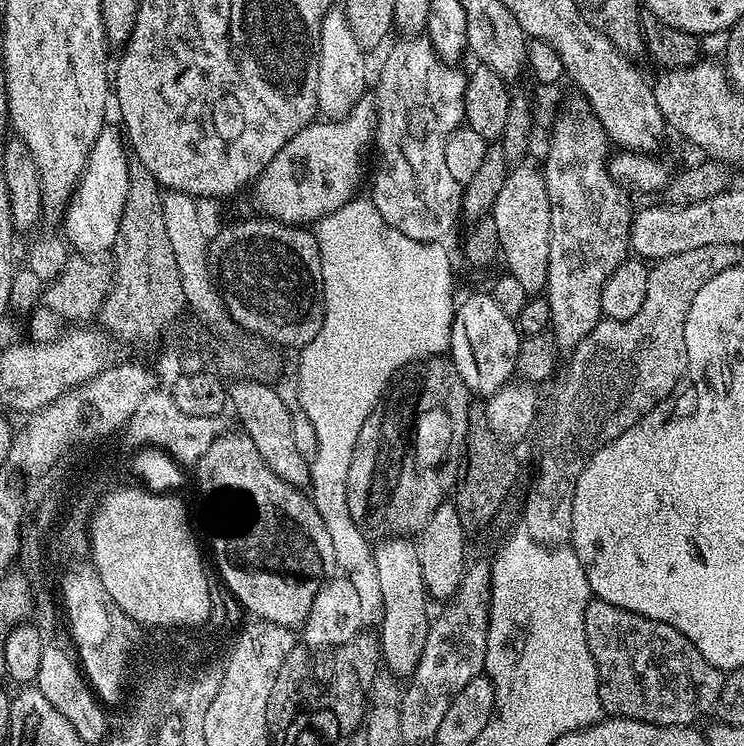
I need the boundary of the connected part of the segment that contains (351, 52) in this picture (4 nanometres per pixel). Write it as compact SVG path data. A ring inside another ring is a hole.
M331 8L323 16L322 34L320 35L320 60L318 70L319 111L334 118L343 118L351 112L353 106L363 97L368 74L366 50L354 37L350 20L342 8Z

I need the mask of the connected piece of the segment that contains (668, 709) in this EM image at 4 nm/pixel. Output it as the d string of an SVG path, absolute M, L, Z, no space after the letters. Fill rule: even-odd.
M592 598L588 601L588 608L584 611L584 629L586 630L586 638L588 639L588 649L594 658L594 666L598 674L598 682L600 683L600 706L601 709L609 717L623 718L626 720L641 720L644 724L654 724L662 728L675 728L677 726L688 726L699 718L703 712L711 713L716 707L716 699L720 696L720 691L724 685L725 673L719 668L715 668L710 662L706 662L706 658L702 658L702 654L695 646L687 640L675 628L673 624L667 624L661 620L652 620L649 616L639 616L636 612L631 612L625 608L611 604L606 600ZM656 648L661 648L664 653L656 656Z

